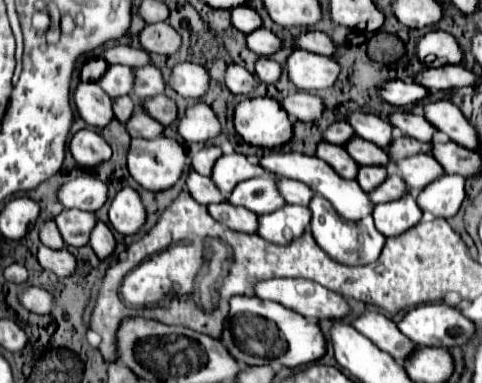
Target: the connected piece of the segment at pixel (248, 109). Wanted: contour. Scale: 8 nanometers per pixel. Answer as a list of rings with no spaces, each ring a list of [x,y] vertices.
[[[269,97],[237,103],[233,111],[233,125],[247,143],[259,147],[279,147],[293,135],[287,113],[283,113],[283,107]]]

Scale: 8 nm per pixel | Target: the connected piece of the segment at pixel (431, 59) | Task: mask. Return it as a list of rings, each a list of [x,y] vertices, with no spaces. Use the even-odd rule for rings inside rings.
[[[429,31],[417,41],[417,57],[425,67],[439,67],[447,63],[461,63],[461,49],[453,35],[445,31]]]

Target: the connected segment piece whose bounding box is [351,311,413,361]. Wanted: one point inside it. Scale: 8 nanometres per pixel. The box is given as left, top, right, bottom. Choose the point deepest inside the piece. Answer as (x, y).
(381, 330)

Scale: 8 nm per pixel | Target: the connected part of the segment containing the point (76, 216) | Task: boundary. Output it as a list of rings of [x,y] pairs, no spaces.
[[[63,209],[57,217],[55,223],[61,231],[61,237],[65,245],[73,247],[83,247],[89,243],[89,233],[95,227],[95,215],[79,209]]]

